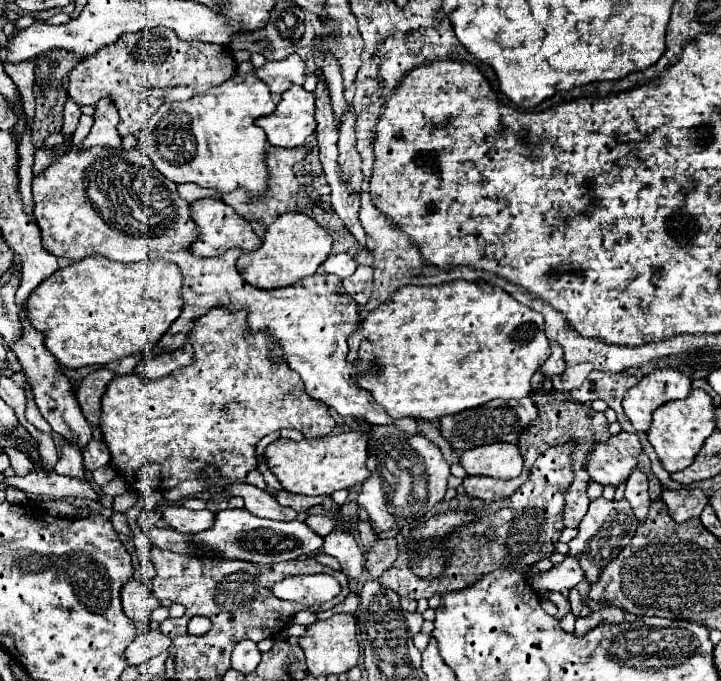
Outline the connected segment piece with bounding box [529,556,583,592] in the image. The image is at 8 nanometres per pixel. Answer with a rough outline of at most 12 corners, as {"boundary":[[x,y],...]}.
{"boundary":[[575,556],[529,578],[535,590],[563,592],[583,580]]}

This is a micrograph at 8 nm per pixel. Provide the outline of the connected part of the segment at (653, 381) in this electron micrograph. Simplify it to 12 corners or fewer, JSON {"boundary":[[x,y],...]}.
{"boundary":[[653,370],[623,398],[635,430],[647,430],[653,412],[687,398],[687,374]]}

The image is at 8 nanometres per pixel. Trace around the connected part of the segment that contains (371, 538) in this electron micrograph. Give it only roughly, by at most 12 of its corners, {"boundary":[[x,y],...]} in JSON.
{"boundary":[[361,519],[356,522],[361,543],[367,550],[369,542],[378,537],[373,532],[372,526]]}

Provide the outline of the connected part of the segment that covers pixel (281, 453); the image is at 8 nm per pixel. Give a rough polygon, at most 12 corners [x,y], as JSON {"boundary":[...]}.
{"boundary":[[367,434],[279,438],[267,466],[291,494],[329,496],[371,476]]}

